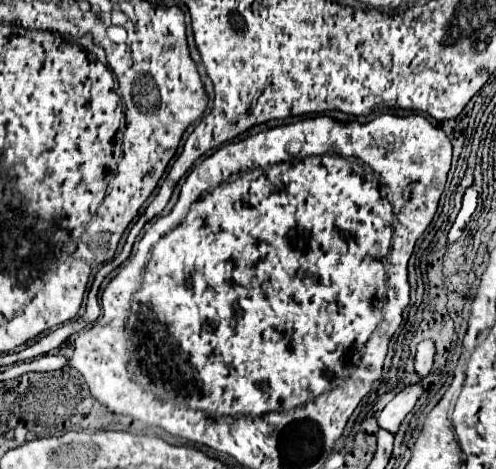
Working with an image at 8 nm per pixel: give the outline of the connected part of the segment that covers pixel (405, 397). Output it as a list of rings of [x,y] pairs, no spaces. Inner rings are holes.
[[[411,384],[411,386],[403,388],[379,414],[379,418],[377,418],[379,426],[391,434],[397,434],[403,418],[413,410],[413,406],[421,394],[423,394],[423,388],[419,384]]]

